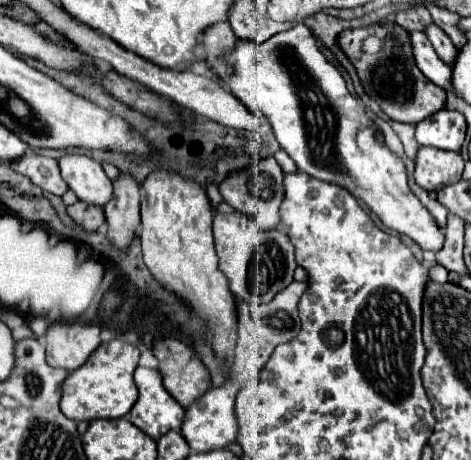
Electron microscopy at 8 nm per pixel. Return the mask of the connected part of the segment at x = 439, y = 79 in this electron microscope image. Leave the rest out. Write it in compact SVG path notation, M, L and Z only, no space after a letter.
M417 30L417 34L409 34L409 40L419 70L437 86L451 90L451 70L445 62L441 62L441 58L437 58L437 52L433 50L427 34Z

